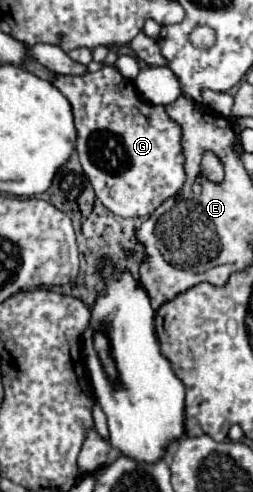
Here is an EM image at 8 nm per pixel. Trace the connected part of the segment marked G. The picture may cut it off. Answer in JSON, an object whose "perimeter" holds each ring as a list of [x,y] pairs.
{"perimeter":[[[103,65],[95,73],[77,75],[55,75],[51,81],[71,103],[73,119],[77,129],[75,151],[79,153],[79,161],[83,165],[85,175],[89,177],[95,195],[101,203],[121,217],[143,217],[151,215],[165,199],[173,197],[183,181],[183,153],[181,153],[181,129],[175,121],[171,121],[161,105],[151,105],[141,99],[133,81],[119,75],[111,65]]]}

